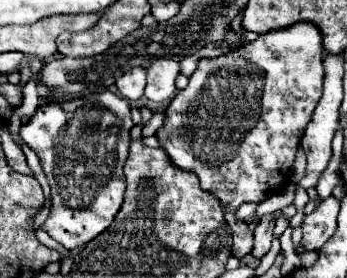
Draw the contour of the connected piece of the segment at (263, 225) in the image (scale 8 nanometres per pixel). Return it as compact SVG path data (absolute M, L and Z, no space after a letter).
M263 215L261 223L255 227L255 247L251 251L255 257L263 257L269 251L273 229L275 229L275 215Z

